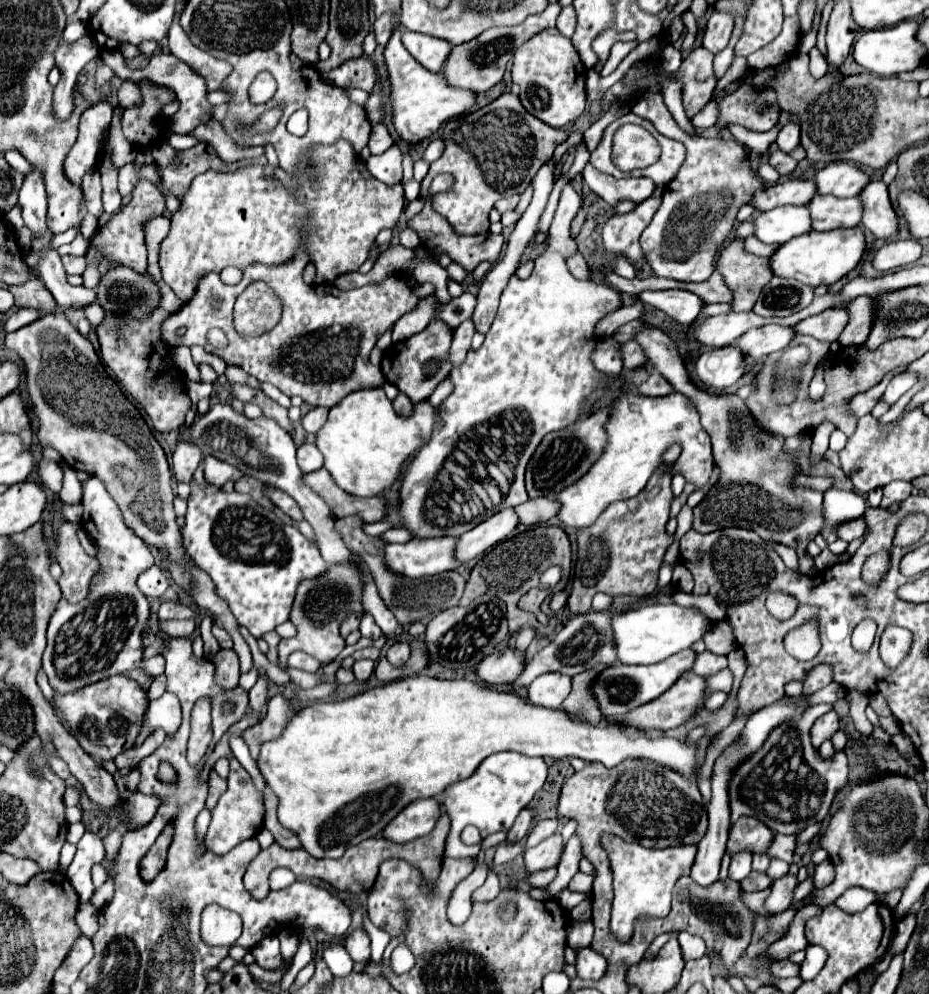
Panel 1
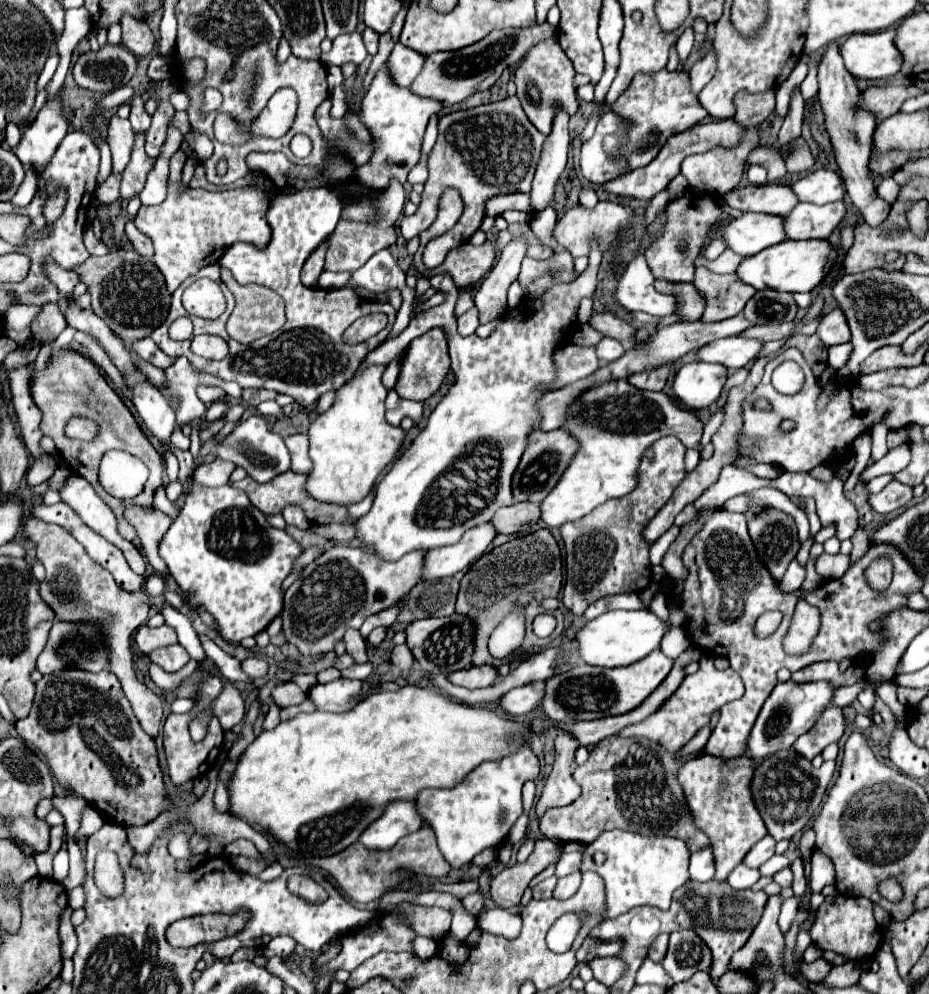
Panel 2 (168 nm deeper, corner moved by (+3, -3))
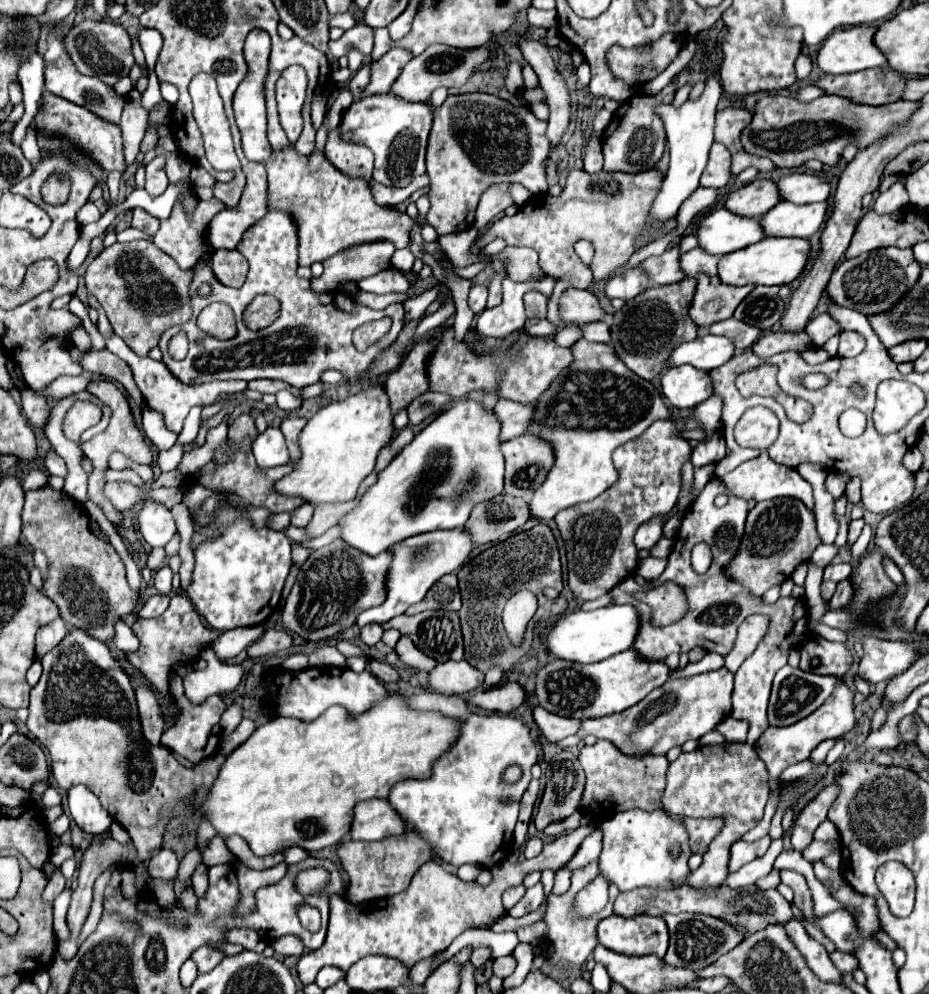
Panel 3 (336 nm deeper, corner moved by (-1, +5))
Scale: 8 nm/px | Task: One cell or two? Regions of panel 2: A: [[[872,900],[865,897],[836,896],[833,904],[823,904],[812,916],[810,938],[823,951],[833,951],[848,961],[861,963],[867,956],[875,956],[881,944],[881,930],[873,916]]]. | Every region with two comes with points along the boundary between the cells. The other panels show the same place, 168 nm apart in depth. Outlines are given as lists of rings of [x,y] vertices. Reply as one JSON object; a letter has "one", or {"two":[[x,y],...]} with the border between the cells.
{"A":"one"}

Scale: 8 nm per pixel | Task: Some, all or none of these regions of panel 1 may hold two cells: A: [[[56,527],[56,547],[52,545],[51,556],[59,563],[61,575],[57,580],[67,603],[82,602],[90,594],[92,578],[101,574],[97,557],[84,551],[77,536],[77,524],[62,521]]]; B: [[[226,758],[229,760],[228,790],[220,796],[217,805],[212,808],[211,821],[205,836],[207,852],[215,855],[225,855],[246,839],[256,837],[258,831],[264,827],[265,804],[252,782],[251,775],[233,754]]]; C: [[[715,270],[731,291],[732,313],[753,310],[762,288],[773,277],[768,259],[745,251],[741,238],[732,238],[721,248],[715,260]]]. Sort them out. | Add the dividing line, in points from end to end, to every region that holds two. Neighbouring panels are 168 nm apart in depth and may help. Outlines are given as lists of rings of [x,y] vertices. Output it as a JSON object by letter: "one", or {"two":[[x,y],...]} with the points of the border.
{"A":"one","B":"one","C":"one"}

